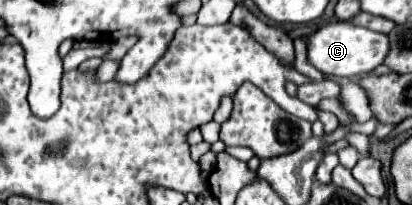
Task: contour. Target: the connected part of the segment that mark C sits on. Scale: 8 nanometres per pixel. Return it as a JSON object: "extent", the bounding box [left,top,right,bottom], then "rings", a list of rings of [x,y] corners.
{"extent":[307,22,389,78],"rings":[[[347,22],[327,24],[319,28],[315,34],[311,34],[307,40],[309,64],[321,70],[323,74],[331,74],[339,78],[353,78],[353,76],[373,72],[383,62],[387,50],[389,50],[389,40],[385,34],[361,28],[361,26],[353,26]]]}

